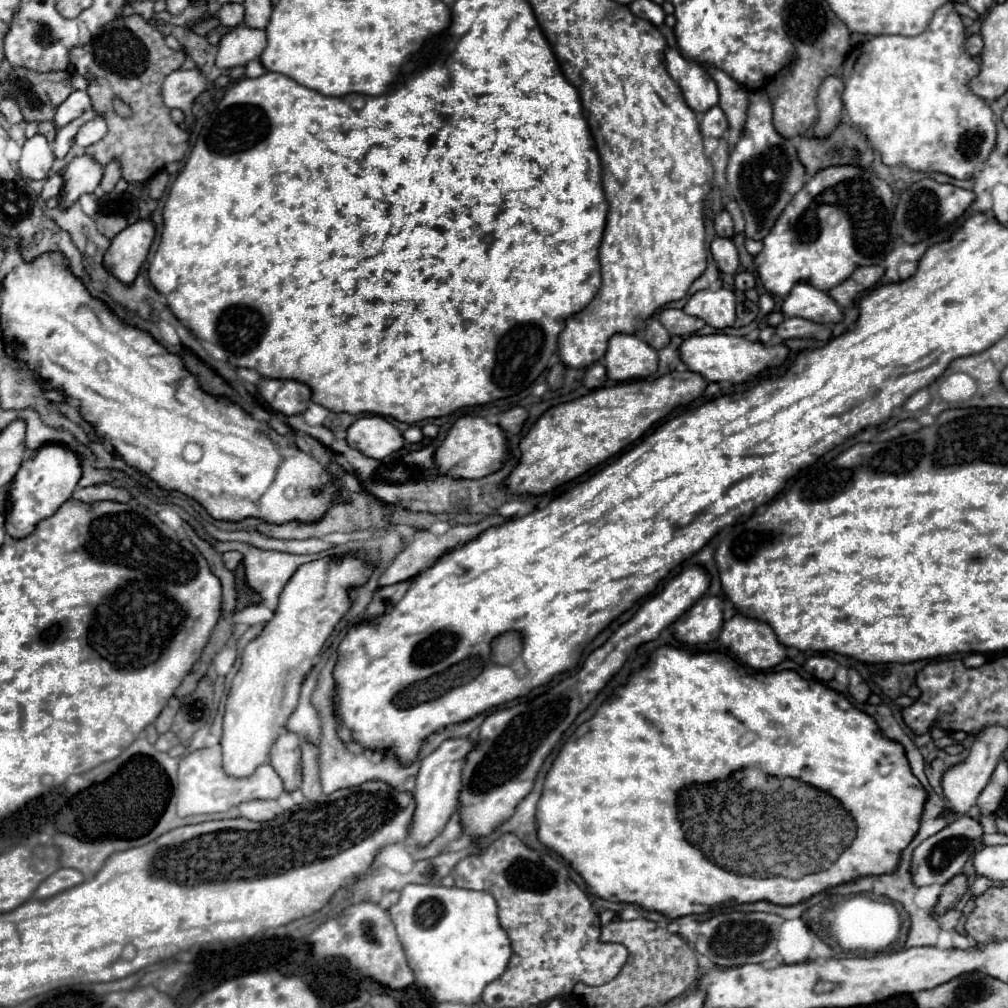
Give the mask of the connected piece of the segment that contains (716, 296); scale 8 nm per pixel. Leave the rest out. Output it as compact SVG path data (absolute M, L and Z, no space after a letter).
M729 288L699 290L687 300L683 310L709 326L723 330L735 322L735 294Z

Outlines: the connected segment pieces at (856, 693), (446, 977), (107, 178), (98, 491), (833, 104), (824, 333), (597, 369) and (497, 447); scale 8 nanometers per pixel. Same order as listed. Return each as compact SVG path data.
M851 666L849 668L849 694L857 700L857 702L867 702L869 698L869 688L867 684L863 682L861 674Z
M407 884L399 902L389 908L389 916L403 944L409 968L415 972L417 986L425 988L437 1002L479 1002L483 988L499 978L509 964L511 944L497 920L497 904L489 892Z
M111 162L109 166L105 166L103 178L101 178L101 188L103 188L103 192L111 192L119 180L121 180L121 168L119 168L117 162Z
M93 484L85 488L77 488L73 498L81 502L97 502L97 500L115 500L115 502L129 502L131 494L123 488L115 488L111 484Z
M833 74L827 76L819 88L817 96L817 108L819 108L819 120L815 126L815 136L825 136L833 126L839 124L839 116L843 110L841 94L845 90L845 82L841 76Z
M785 318L777 328L775 334L783 340L787 338L817 338L817 340L827 340L831 336L831 330L821 328L815 322L803 320L803 318Z
M595 362L591 364L587 370L585 370L585 378L583 378L583 384L587 388L599 388L605 384L605 366L601 362Z
M477 416L459 418L447 432L445 440L433 452L437 472L445 474L453 480L483 478L487 474L499 470L505 458L507 458L507 440L503 438L501 428L497 424L489 424L485 418L477 418Z

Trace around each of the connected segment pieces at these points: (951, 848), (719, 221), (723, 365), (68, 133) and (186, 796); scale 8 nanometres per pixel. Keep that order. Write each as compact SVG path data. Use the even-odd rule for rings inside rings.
M959 816L937 832L935 836L927 838L921 842L915 852L913 852L913 864L911 864L911 874L915 886L931 886L931 884L945 884L949 882L955 874L959 874L965 866L965 862L983 846L983 826L979 820L969 818L969 816Z
M721 210L715 216L715 230L717 230L719 236L727 236L727 238L733 236L733 220L731 220L731 216L729 216L727 210Z
M711 334L711 336L689 336L679 346L679 356L687 364L691 372L701 374L709 382L747 382L755 378L761 370L769 366L779 366L789 354L789 348L785 344L765 346L761 342L749 342L739 336L727 336L727 334Z
M87 110L81 118L69 122L69 126L57 130L57 136L55 136L55 142L53 142L53 154L55 154L55 158L65 158L65 156L67 156L67 152L69 152L69 148L71 148L71 144L73 144L73 138L75 138L75 134L77 134L77 130L79 130L85 122L89 122L91 118L95 118L95 116L97 116L95 110Z
M209 746L195 752L189 752L179 762L179 802L177 802L177 814L191 816L191 814L215 814L215 812L227 812L229 808L245 802L245 800L257 800L257 798L279 798L285 792L285 784L281 776L273 770L271 764L261 764L251 776L247 778L235 778L225 774L223 770L223 754L221 746Z

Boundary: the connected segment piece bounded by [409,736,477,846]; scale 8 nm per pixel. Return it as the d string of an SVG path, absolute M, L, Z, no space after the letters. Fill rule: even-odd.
M469 736L449 738L435 752L431 752L429 756L425 756L421 760L421 768L417 774L417 786L415 786L417 808L415 808L415 818L413 818L413 824L409 830L409 836L415 838L417 844L425 846L435 836L439 836L441 830L445 828L445 824L449 822L451 814L457 810L459 794L461 794L461 786L463 786L463 782L461 782L463 764L465 764L469 750L473 750L475 744L477 744L477 740L469 738Z

